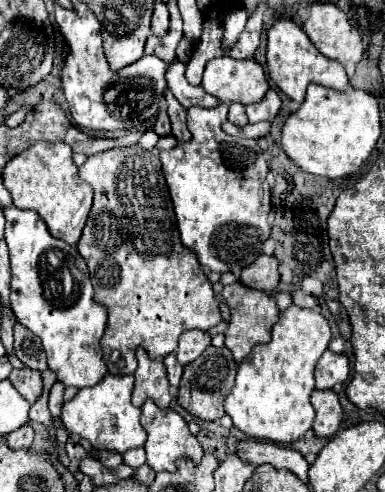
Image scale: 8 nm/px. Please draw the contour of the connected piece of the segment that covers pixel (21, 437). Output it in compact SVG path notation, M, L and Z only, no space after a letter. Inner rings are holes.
M26 424L26 426L18 428L16 432L8 434L6 440L8 440L10 448L30 448L34 442L34 430L32 430L32 426Z

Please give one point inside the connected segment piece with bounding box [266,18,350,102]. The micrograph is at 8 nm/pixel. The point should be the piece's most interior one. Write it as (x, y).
(293, 62)

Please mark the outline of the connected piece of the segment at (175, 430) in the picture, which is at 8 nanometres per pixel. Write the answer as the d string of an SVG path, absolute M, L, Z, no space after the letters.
M146 400L144 406L142 406L142 426L146 428L148 432L148 440L144 444L146 448L146 464L156 470L156 472L162 472L162 470L176 470L176 460L180 456L186 456L186 458L192 458L194 462L200 462L202 456L204 456L204 450L202 450L202 444L200 440L188 430L188 424L186 420L174 412L172 408L168 410L160 410L152 400Z

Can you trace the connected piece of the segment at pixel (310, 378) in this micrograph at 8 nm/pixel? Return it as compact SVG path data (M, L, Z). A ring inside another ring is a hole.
M290 306L280 312L280 320L272 328L272 340L258 344L250 356L238 366L236 384L224 400L226 414L234 426L256 440L290 444L300 440L316 420L310 402L314 386L314 368L332 340L328 320L318 310Z

